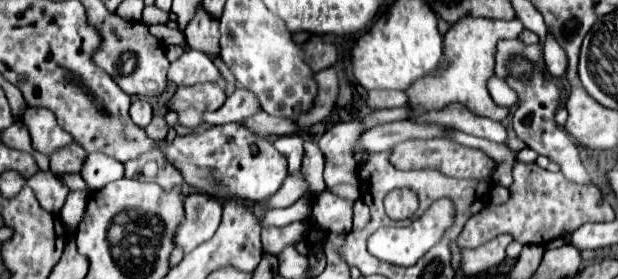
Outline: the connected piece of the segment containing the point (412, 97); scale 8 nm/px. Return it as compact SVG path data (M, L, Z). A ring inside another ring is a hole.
M463 16L455 24L449 26L449 30L443 36L443 56L447 62L447 68L435 70L415 84L411 84L405 94L409 98L411 116L421 116L431 110L443 110L449 104L461 104L471 114L489 118L493 122L503 122L509 116L509 108L497 106L487 90L487 80L495 74L495 54L497 54L497 42L499 40L511 40L517 38L523 30L523 24L515 20L489 20L489 18L473 18Z

